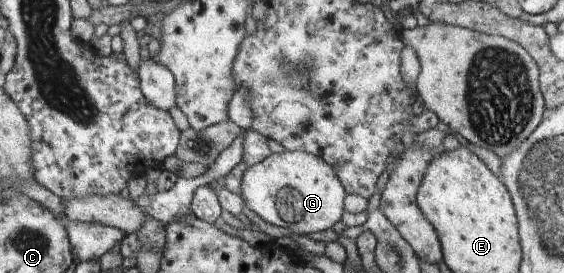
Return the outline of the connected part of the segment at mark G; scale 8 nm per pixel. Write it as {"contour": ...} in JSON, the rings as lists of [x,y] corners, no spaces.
{"contour":[[[286,149],[282,153],[272,154],[266,161],[249,167],[242,185],[242,198],[249,209],[265,222],[273,226],[287,228],[294,234],[305,236],[327,231],[335,223],[340,223],[343,215],[345,215],[345,197],[347,197],[348,192],[344,189],[333,167],[323,158],[317,157],[316,154]]]}

